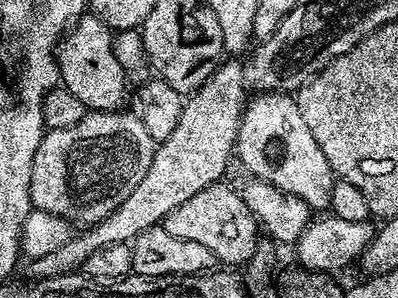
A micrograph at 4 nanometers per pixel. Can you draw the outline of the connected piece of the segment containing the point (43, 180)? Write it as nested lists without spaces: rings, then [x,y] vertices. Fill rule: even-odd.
[[[88,111],[70,127],[48,129],[30,167],[33,210],[53,213],[80,227],[96,225],[142,183],[153,152],[154,142],[146,135],[146,127],[130,111]]]

